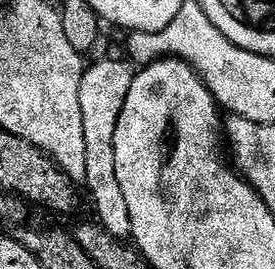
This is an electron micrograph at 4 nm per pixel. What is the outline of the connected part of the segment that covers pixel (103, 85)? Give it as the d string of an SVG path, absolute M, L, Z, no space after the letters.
M95 60L83 71L80 82L80 114L84 114L84 155L88 165L84 187L90 191L90 200L98 215L95 216L97 223L117 240L126 242L131 239L132 218L128 218L128 206L114 173L114 127L120 118L120 110L124 110L124 102L128 98L128 90L136 72L123 60Z

